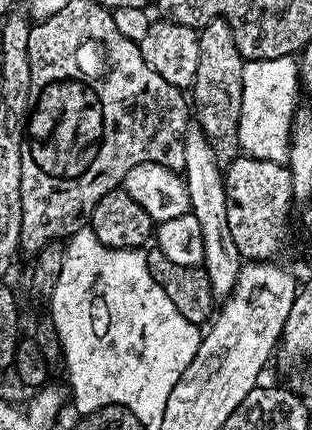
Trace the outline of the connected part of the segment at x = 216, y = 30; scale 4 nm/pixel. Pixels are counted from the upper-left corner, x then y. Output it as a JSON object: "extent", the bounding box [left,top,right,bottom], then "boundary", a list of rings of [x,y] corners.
{"extent":[191,19,245,166],"boundary":[[[223,19],[207,22],[199,30],[199,70],[191,89],[191,104],[195,109],[195,123],[203,130],[217,163],[228,166],[242,155],[239,142],[239,118],[243,110],[243,70],[245,59],[235,46],[235,34]]]}

